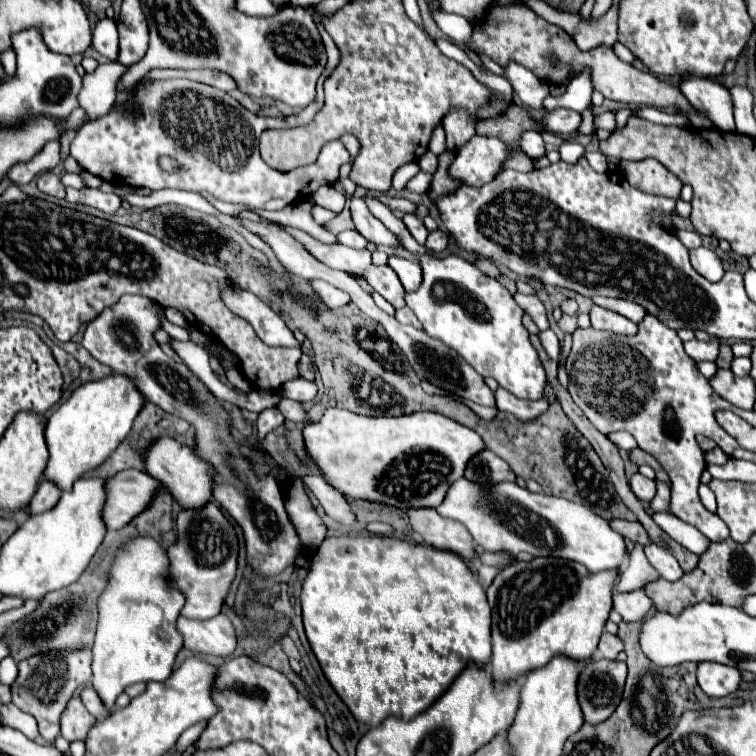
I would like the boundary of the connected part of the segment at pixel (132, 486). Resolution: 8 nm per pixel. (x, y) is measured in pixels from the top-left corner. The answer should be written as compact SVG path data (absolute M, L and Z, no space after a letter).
M123 470L111 476L107 482L107 504L103 508L107 530L119 530L129 524L163 490L163 484L141 470Z

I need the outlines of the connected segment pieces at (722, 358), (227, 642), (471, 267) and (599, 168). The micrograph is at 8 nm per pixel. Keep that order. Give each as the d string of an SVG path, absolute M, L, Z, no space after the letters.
M727 342L721 344L721 352L719 352L719 358L715 360L715 364L719 368L729 368L731 366L731 360L733 360L733 352L731 352L731 346Z
M219 614L211 620L189 620L181 616L177 628L185 638L185 648L193 652L229 656L237 644L237 634L227 614Z
M363 196L363 200L371 212L397 236L399 244L417 256L423 268L421 286L415 292L405 294L405 302L423 324L423 330L429 336L443 340L449 348L457 350L483 378L495 378L501 388L509 390L517 398L541 400L547 384L545 368L539 362L537 350L529 342L529 332L521 324L523 310L513 300L511 292L495 278L489 278L477 270L473 262L467 262L459 256L431 256L425 246L415 242L405 224L395 218L387 206L371 196Z
M585 152L585 158L595 172L607 172L607 160L601 152Z

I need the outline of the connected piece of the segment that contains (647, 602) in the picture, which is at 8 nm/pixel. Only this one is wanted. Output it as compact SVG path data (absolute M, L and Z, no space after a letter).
M633 590L627 594L613 594L613 608L623 616L625 622L643 620L653 606L653 600L645 594L645 590Z

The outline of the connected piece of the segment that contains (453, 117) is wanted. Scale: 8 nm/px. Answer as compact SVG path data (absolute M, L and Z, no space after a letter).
M451 108L447 118L443 118L443 128L447 134L447 150L451 152L475 136L475 122L471 120L469 112L463 112L461 108Z

